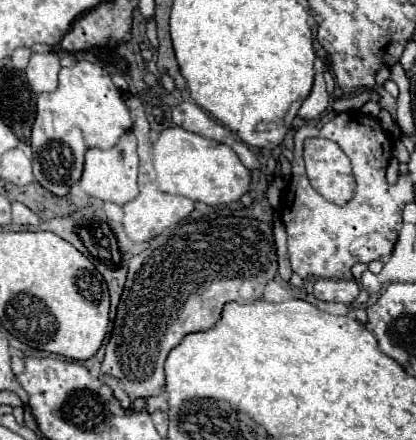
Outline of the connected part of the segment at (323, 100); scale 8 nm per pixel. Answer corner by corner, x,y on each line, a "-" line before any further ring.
317,59
315,61
315,83
313,83
313,91
311,95
303,101
297,117
303,121
313,121
317,119
329,105
329,95
325,91
325,81
323,81
323,61

